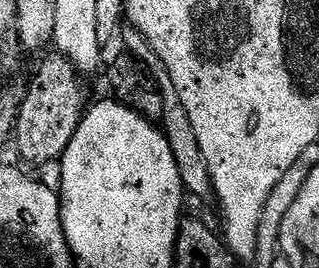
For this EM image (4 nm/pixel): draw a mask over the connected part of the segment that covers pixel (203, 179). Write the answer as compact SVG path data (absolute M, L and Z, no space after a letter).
M124 27L121 32L122 38L125 44L124 49L145 67L161 92L161 100L163 101L161 129L169 140L169 148L173 148L173 160L177 160L177 172L183 181L184 191L188 195L196 194L199 198L208 197L210 199L213 191L209 168L205 164L205 156L201 156L201 144L197 144L197 132L193 132L193 124L189 124L189 112L185 112L185 104L181 104L181 96L177 96L177 88L173 88L173 80L169 80L169 72L165 68L165 64L161 64L157 52L154 52L149 42L141 36L135 27Z

